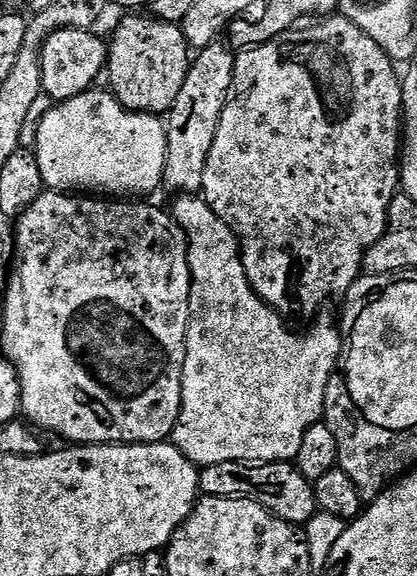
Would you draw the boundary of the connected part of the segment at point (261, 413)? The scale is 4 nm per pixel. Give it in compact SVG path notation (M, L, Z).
M179 194L174 199L175 205L170 205L169 211L181 226L181 230L187 239L187 261L191 271L191 293L189 294L189 326L187 327L187 349L185 350L185 366L183 367L181 410L179 411L175 428L171 431L170 443L174 444L177 450L181 450L181 454L185 454L185 458L189 458L189 462L193 462L196 466L237 462L238 460L261 464L268 464L274 460L294 461L295 456L301 450L301 438L305 438L305 430L309 430L309 426L313 426L323 420L325 390L329 386L329 378L335 373L335 368L339 364L340 356L343 355L344 336L340 331L340 325L334 319L331 321L329 317L320 315L314 321L316 324L308 332L290 332L287 329L288 321L271 309L253 290L253 286L245 274L241 241L235 235L235 231L221 218L217 218L217 214L213 214L213 210L207 205L202 195Z

